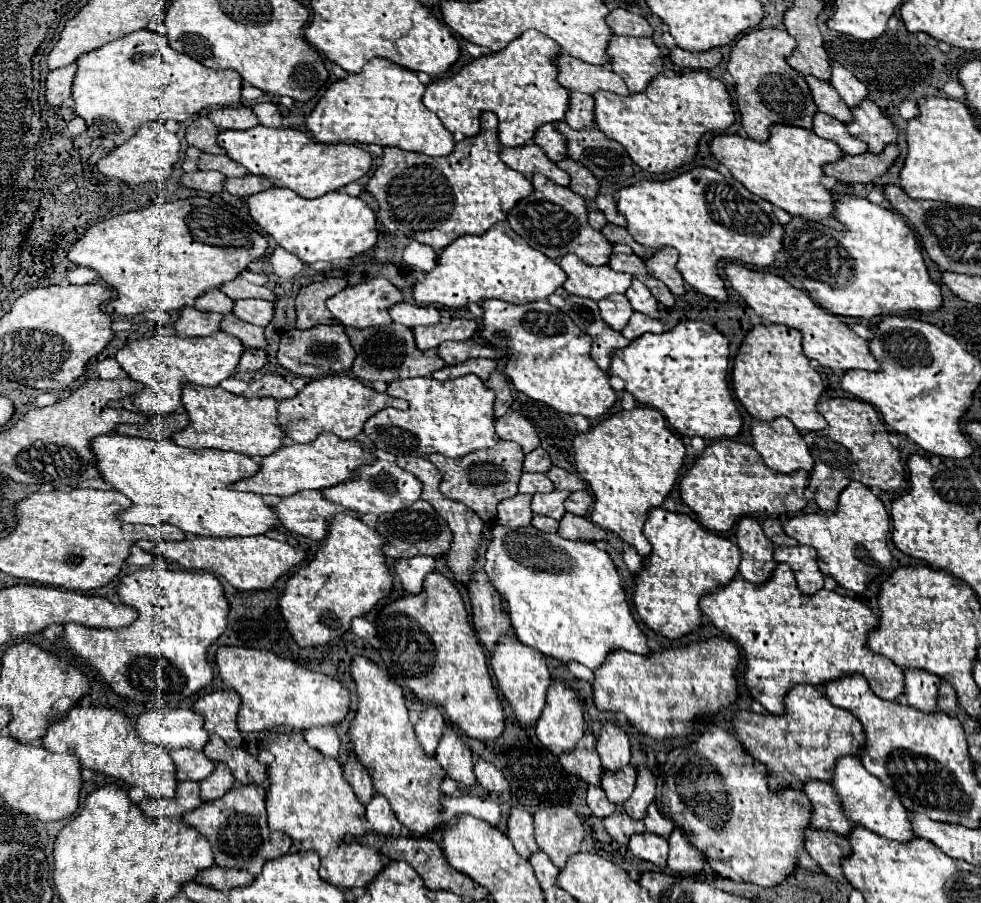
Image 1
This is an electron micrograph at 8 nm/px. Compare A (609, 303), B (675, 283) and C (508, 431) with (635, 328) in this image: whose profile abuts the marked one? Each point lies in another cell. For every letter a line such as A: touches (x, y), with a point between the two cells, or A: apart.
A: touches (627, 320)
B: apart
C: apart

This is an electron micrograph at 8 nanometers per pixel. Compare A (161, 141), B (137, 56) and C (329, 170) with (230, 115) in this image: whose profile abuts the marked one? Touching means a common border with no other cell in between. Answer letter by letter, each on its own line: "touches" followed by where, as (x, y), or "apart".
A: apart
B: touches (224, 106)
C: touches (239, 129)

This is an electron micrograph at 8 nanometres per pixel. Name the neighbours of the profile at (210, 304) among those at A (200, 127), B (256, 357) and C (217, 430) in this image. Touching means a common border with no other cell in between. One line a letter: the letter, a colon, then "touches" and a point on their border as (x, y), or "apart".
A: apart
B: apart
C: apart

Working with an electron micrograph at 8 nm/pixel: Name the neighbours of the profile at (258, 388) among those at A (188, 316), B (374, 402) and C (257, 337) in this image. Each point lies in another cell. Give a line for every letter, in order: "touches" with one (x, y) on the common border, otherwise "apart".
A: apart
B: touches (288, 398)
C: apart

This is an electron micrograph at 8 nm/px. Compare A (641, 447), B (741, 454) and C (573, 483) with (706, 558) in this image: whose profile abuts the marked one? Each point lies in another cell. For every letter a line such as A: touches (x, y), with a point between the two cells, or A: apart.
A: touches (643, 532)
B: touches (705, 527)
C: apart

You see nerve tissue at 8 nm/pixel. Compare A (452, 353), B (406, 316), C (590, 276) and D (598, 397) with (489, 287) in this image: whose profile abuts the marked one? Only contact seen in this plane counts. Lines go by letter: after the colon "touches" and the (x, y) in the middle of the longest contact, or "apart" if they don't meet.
A: apart
B: touches (429, 304)
C: touches (563, 271)
D: touches (512, 303)

